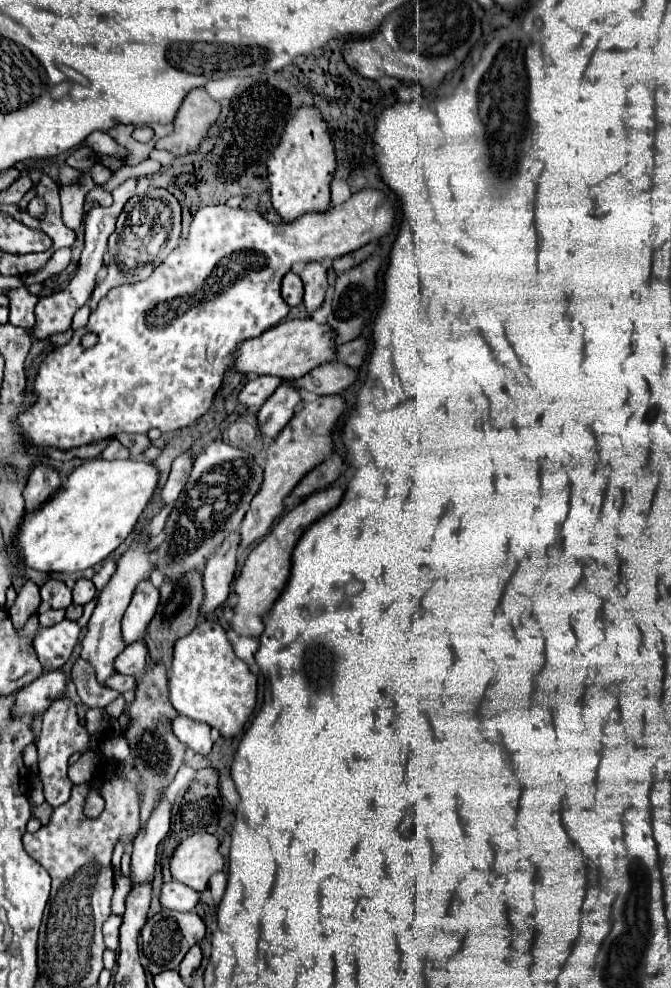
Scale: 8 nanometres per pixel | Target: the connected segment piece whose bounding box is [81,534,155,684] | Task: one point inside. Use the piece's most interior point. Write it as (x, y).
(102, 642)

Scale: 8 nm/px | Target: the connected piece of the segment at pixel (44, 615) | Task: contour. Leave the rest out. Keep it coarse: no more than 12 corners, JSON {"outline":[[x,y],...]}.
{"outline":[[39,610],[39,624],[53,626],[65,620],[65,610]]}

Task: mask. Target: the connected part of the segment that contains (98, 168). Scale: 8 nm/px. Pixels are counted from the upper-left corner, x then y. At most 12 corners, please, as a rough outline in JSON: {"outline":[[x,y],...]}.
{"outline":[[97,162],[89,170],[95,184],[105,184],[111,172]]}

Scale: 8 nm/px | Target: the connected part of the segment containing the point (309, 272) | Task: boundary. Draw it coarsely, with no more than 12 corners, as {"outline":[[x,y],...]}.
{"outline":[[305,264],[299,278],[305,286],[307,318],[323,304],[327,268]]}

